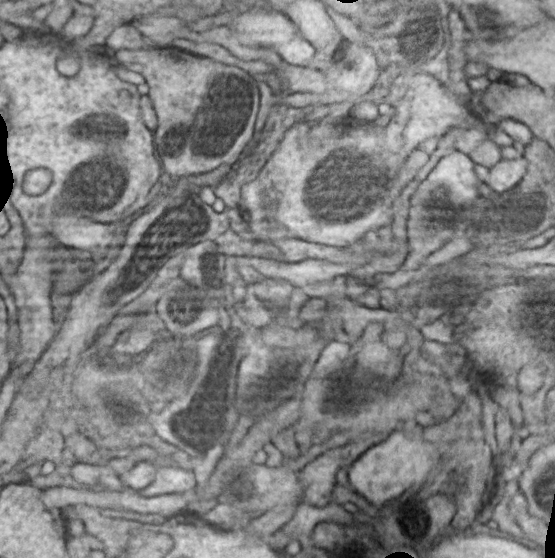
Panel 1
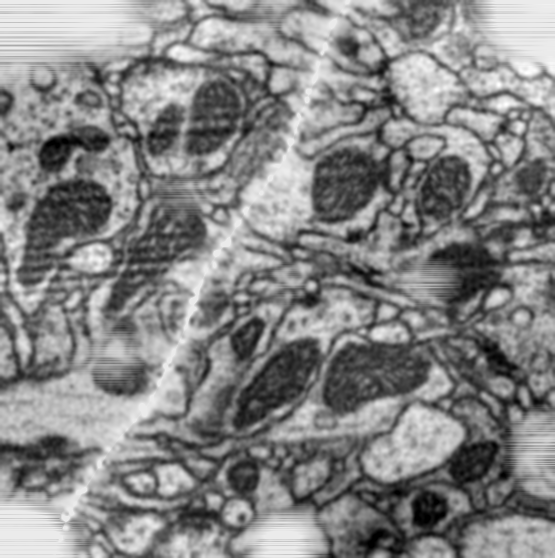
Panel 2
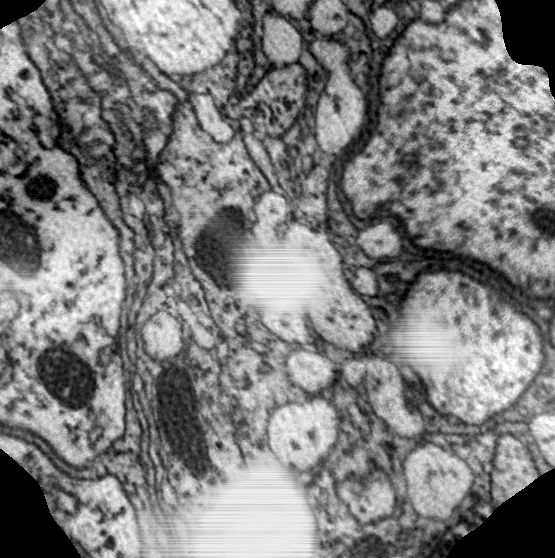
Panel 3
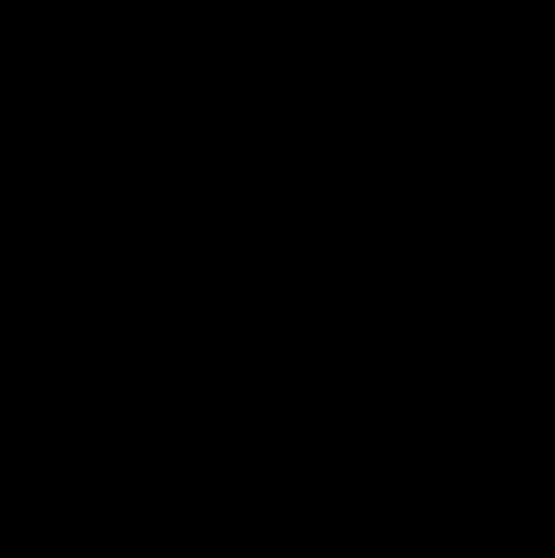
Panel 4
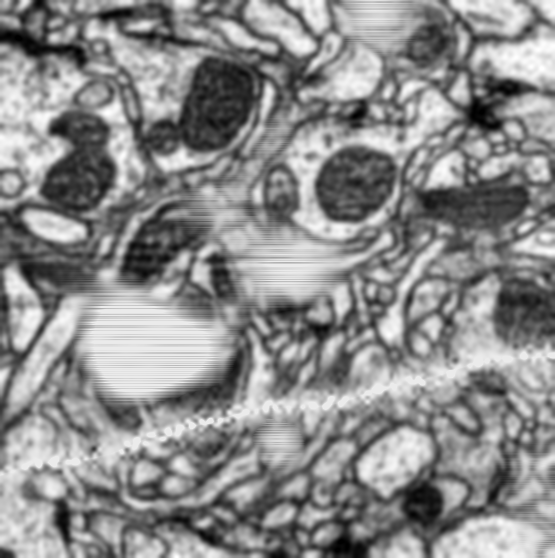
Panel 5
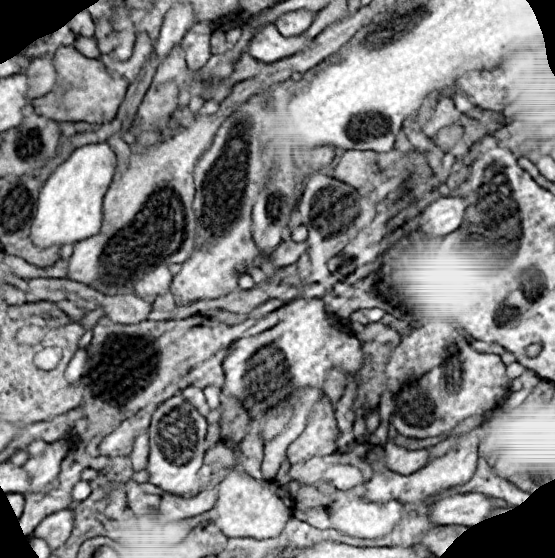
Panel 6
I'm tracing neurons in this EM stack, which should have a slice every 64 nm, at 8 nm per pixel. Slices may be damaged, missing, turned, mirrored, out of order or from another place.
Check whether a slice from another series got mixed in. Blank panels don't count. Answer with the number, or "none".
3

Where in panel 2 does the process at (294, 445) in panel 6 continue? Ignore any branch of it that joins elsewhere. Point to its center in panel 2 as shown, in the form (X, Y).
(320, 119)

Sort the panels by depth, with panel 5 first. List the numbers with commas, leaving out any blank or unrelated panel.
5, 1, 2, 6

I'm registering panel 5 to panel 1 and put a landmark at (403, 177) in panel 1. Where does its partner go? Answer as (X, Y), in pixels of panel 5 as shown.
(405, 175)

